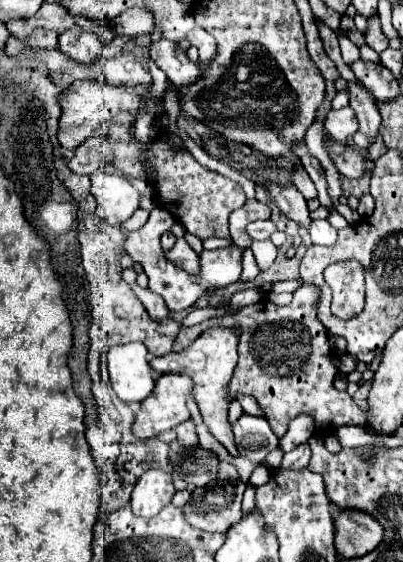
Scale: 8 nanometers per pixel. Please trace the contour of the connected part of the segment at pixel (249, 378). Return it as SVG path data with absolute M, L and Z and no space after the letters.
M301 286L295 290L293 302L289 306L277 306L271 300L259 300L231 316L211 318L197 326L181 328L173 350L185 350L189 342L197 340L205 330L213 326L239 328L239 362L235 366L229 392L233 396L253 396L279 438L285 434L289 420L299 414L313 416L319 434L333 432L343 424L363 426L365 410L359 410L349 394L343 394L333 386L337 368L333 366L333 354L327 344L325 326L319 322L313 308L317 296L317 286Z

